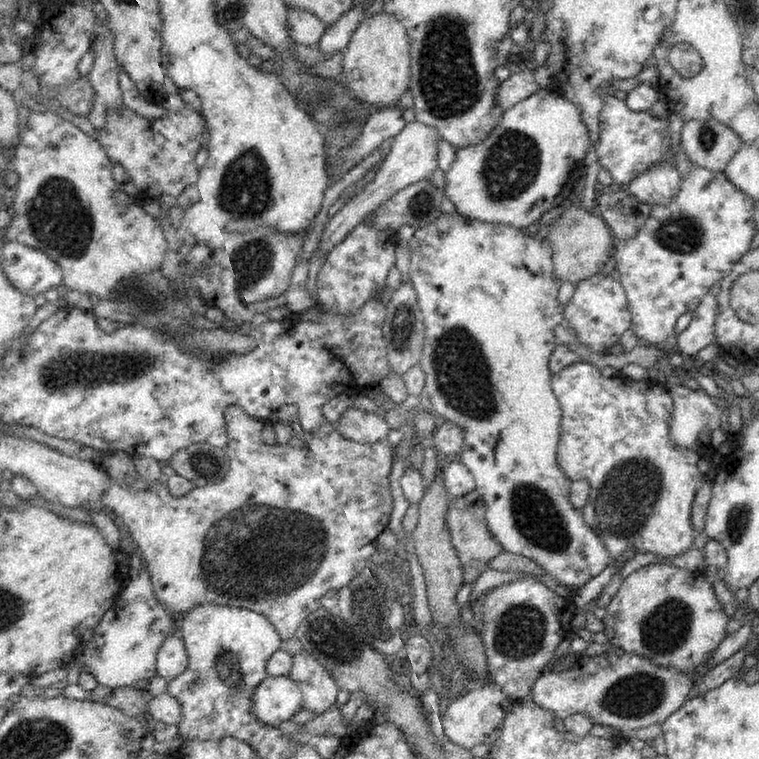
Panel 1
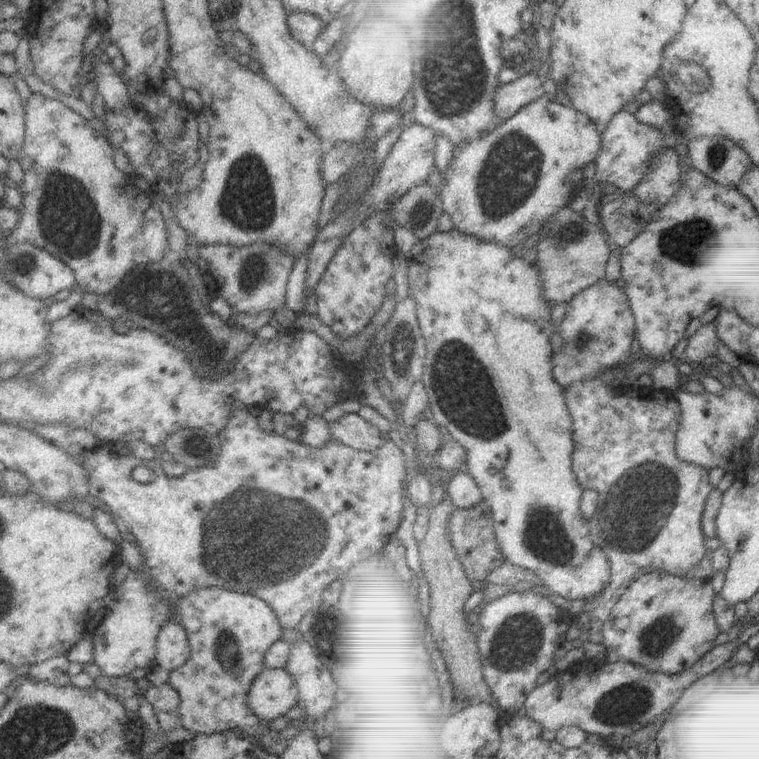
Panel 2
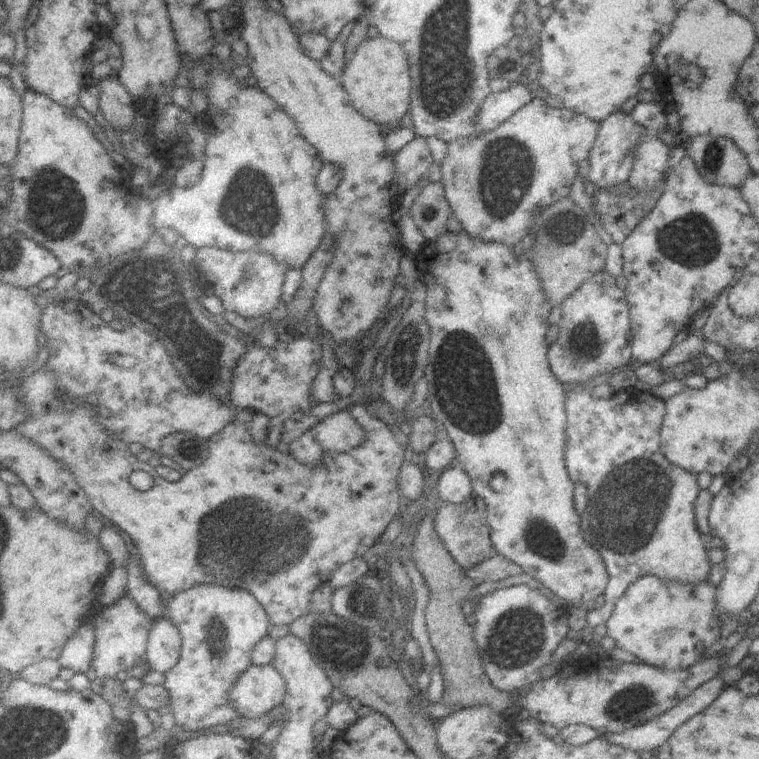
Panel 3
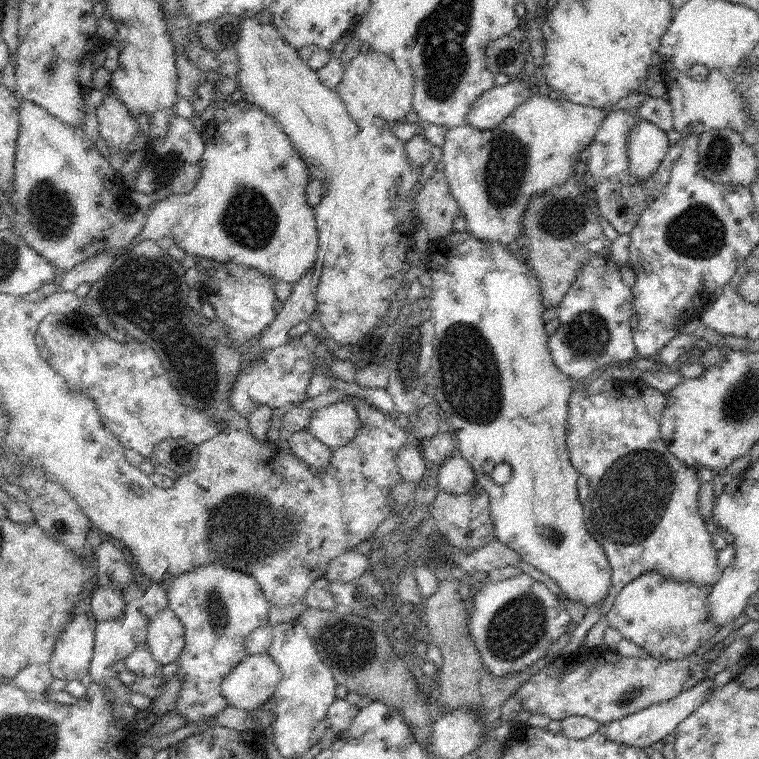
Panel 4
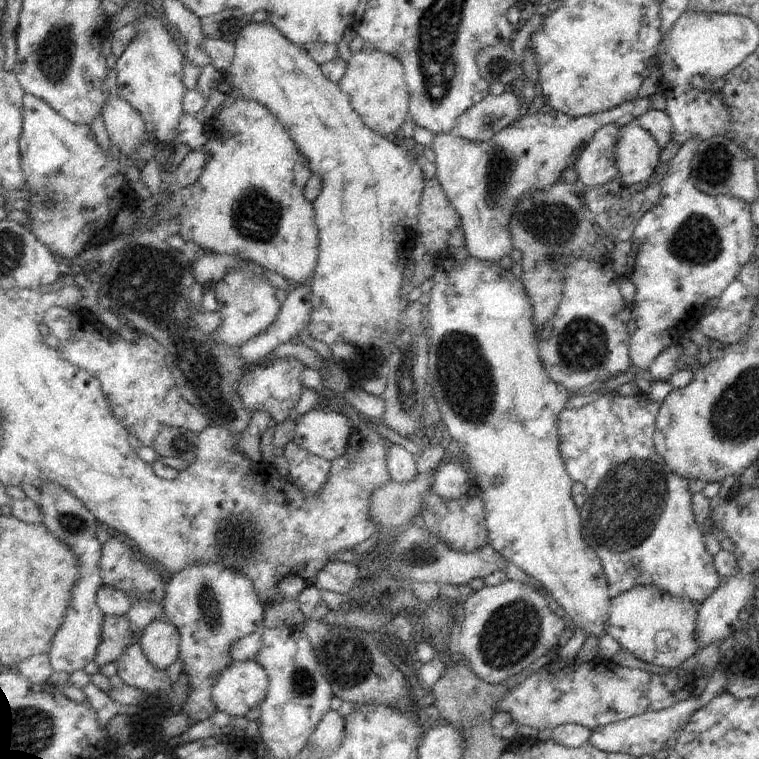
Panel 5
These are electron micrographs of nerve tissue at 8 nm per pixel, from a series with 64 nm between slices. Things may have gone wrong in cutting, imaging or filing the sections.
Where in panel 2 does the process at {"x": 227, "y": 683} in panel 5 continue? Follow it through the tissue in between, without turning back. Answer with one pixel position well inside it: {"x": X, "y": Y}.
{"x": 276, "y": 693}

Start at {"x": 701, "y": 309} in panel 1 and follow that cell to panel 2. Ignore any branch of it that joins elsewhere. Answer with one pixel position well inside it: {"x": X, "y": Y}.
{"x": 704, "y": 344}

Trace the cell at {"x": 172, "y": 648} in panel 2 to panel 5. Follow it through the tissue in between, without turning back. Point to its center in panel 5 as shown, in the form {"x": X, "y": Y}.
{"x": 160, "y": 642}

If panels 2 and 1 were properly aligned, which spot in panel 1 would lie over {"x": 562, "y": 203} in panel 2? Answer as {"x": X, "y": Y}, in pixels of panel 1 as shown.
{"x": 559, "y": 192}

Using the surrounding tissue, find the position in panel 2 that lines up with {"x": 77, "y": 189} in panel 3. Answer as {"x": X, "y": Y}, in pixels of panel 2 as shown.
{"x": 88, "y": 195}

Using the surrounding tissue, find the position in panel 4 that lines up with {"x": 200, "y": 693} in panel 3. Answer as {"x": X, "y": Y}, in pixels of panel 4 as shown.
{"x": 204, "y": 685}

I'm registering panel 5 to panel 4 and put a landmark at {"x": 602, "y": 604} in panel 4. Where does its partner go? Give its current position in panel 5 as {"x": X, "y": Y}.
{"x": 598, "y": 612}

